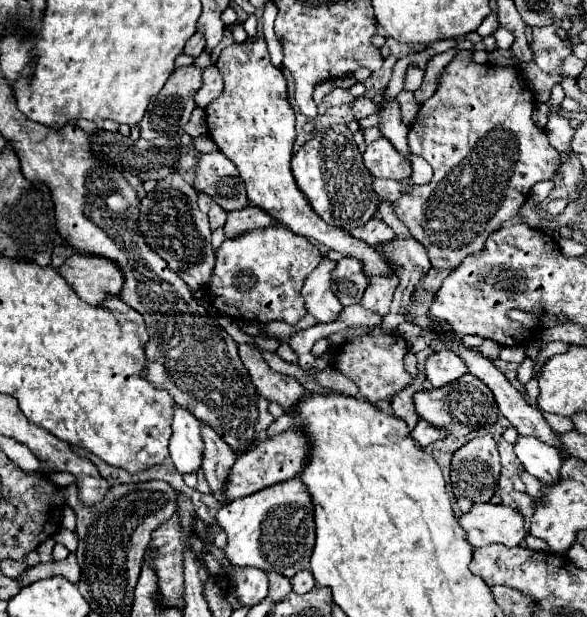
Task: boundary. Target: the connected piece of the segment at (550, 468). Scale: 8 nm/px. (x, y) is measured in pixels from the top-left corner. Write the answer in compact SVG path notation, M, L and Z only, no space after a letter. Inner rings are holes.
M518 435L514 451L524 469L542 483L554 483L558 479L562 455L556 447L550 447L548 443L542 443L532 435Z

